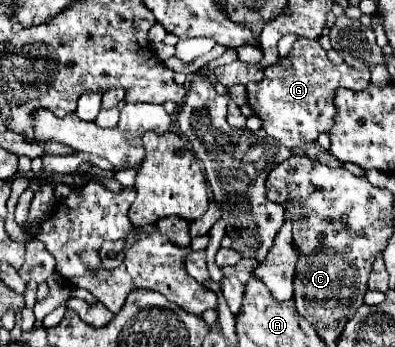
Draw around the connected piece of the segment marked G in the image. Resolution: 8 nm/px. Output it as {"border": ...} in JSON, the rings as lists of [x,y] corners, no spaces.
{"border":[[[299,37],[287,57],[281,57],[275,65],[265,69],[265,77],[259,83],[247,85],[247,103],[263,121],[267,135],[293,149],[301,143],[317,141],[321,133],[333,127],[333,97],[339,87],[361,91],[367,89],[369,83],[369,69],[357,71],[345,63],[333,65],[317,39]]]}

